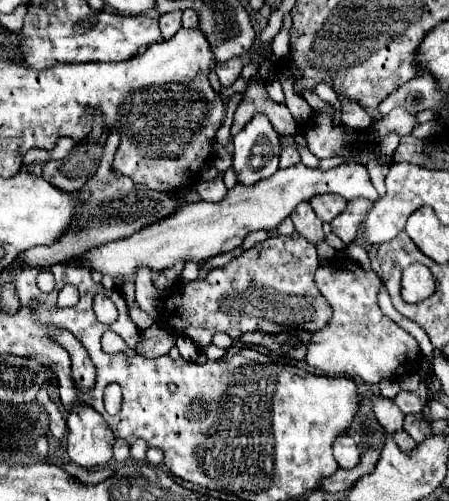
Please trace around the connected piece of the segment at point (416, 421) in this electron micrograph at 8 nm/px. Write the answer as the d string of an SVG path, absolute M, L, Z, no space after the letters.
M406 415L404 417L404 431L415 441L422 441L430 429L430 423L422 415Z

